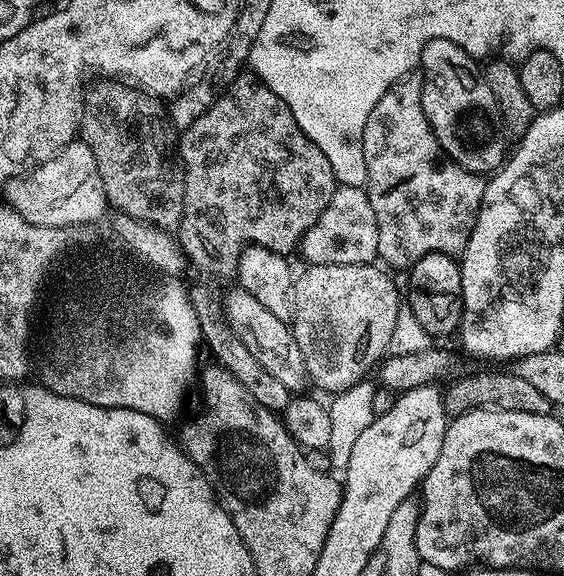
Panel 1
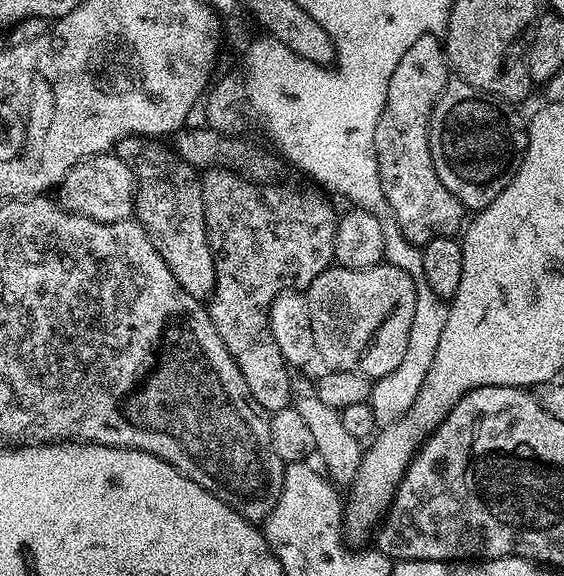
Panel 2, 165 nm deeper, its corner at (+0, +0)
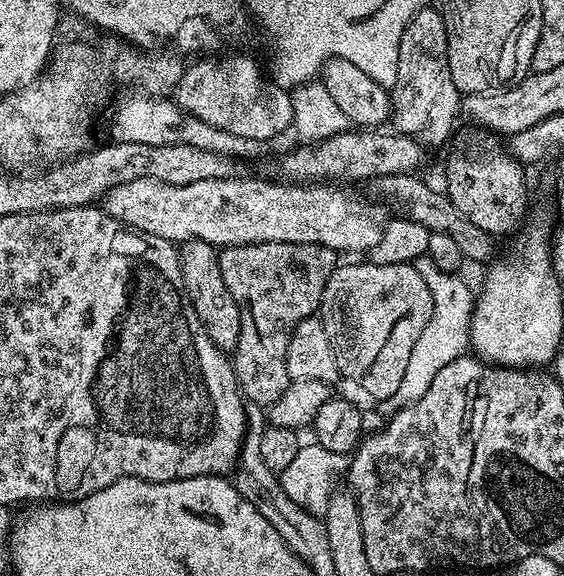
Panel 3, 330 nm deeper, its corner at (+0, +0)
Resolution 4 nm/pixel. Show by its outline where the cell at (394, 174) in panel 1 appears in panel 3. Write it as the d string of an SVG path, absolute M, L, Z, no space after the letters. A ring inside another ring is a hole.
M425 6L420 8L406 22L406 30L402 30L402 42L398 46L398 78L390 90L390 120L395 131L401 136L409 136L417 143L425 146L440 144L448 135L453 135L452 127L456 124L456 112L461 111L462 94L454 86L448 61L448 43L446 42L446 22L443 11L439 7Z

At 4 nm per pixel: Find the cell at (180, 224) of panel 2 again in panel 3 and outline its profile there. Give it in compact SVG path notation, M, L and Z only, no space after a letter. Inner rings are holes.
M185 240L179 245L178 251L184 289L194 306L194 314L198 314L198 322L204 327L204 333L225 354L235 353L240 333L240 311L230 290L226 290L226 278L222 278L217 249L201 240Z

